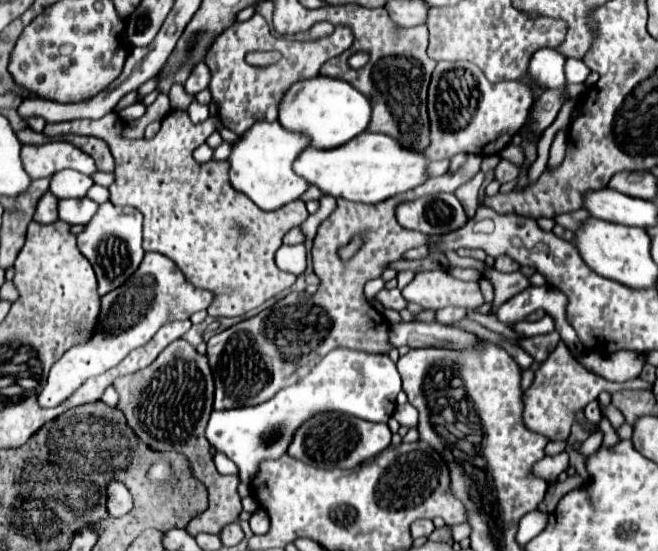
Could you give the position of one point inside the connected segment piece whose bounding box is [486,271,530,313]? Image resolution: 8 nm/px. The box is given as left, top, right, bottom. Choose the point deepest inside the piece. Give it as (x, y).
(505, 286)

